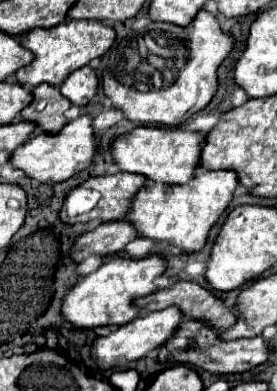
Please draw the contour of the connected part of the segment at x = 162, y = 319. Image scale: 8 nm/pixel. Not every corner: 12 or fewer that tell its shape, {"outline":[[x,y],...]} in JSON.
{"outline":[[174,307],[146,313],[106,337],[92,357],[114,369],[162,349],[184,321]]}

